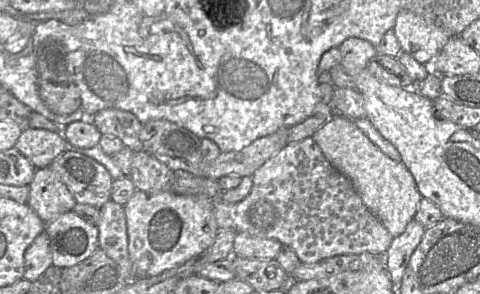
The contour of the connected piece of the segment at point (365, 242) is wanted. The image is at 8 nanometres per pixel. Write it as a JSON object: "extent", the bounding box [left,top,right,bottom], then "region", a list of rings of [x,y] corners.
{"extent":[213,136,393,264],"region":[[[312,136],[287,144],[254,172],[252,180],[251,191],[240,202],[213,201],[218,230],[228,228],[236,233],[277,240],[290,247],[304,264],[315,264],[339,255],[385,255],[393,241],[389,231],[364,205],[351,181],[330,164]]]}

